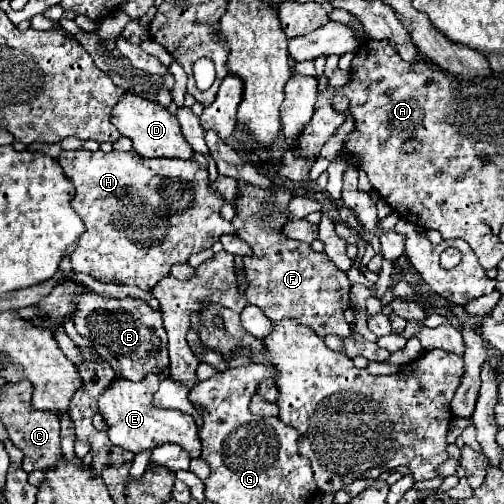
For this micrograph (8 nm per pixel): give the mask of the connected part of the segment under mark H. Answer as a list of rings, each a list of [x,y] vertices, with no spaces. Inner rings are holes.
[[[62,150],[60,154],[60,166],[64,168],[64,174],[68,180],[72,180],[72,184],[76,186],[76,196],[72,200],[72,208],[82,216],[82,222],[86,226],[86,232],[80,236],[80,246],[76,248],[76,252],[72,254],[72,270],[74,272],[86,272],[90,276],[94,276],[100,282],[114,282],[114,284],[134,284],[142,290],[150,290],[154,288],[154,284],[158,284],[158,280],[162,280],[164,276],[170,274],[170,268],[174,264],[182,264],[188,260],[190,254],[194,252],[202,252],[206,248],[212,248],[212,244],[222,236],[222,234],[230,234],[232,226],[228,220],[222,220],[220,216],[220,208],[226,202],[224,196],[220,196],[216,190],[210,190],[210,180],[208,180],[208,170],[204,166],[200,166],[196,160],[170,160],[170,158],[142,158],[138,156],[138,152],[130,150],[130,152],[110,152],[104,154],[102,150],[98,152],[86,152],[86,150],[76,150],[76,152],[66,152]]]

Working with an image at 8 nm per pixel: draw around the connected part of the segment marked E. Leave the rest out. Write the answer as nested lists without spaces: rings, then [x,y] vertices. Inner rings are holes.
[[[150,372],[140,382],[128,382],[128,380],[122,380],[120,376],[114,376],[114,378],[116,378],[116,384],[110,386],[108,392],[104,392],[98,398],[98,410],[104,416],[104,420],[110,424],[108,436],[116,446],[138,454],[142,450],[150,450],[160,444],[172,442],[172,444],[180,444],[182,448],[186,448],[192,458],[200,458],[202,446],[196,434],[194,418],[184,412],[154,408],[154,392],[158,390],[158,384],[160,384],[158,374]]]

